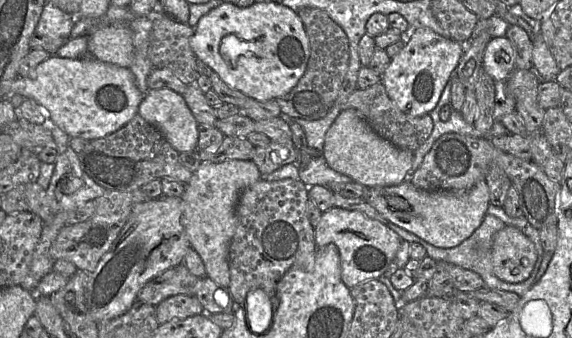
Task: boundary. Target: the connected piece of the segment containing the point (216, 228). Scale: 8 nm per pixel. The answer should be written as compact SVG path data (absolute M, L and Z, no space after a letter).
M226 160L220 163L202 163L193 172L181 196L181 222L186 237L201 257L206 276L220 287L228 288L230 270L228 254L235 233L235 207L241 192L261 179L262 174L252 160Z

